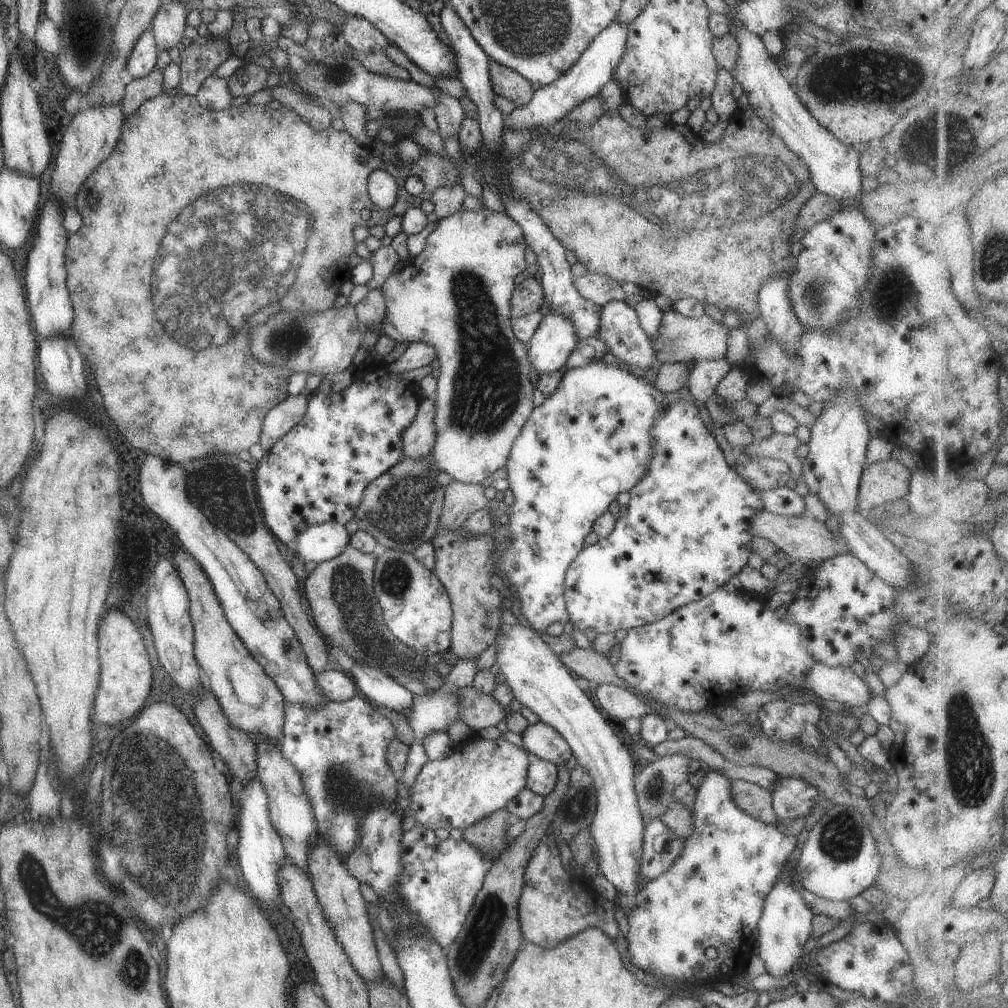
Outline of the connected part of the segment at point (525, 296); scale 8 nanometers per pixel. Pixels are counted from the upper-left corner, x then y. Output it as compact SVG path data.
M537 276L528 278L518 284L511 299L511 316L513 319L540 311L545 302L543 287Z

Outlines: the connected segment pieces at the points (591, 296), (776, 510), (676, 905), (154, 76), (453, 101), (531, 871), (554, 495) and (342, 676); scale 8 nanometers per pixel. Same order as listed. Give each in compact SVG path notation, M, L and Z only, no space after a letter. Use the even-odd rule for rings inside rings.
M589 272L581 278L574 278L573 282L578 293L597 306L604 307L609 301L624 301L627 298L623 284L599 273Z
M787 487L756 490L767 512L786 517L803 515L805 512L805 498L797 494L795 490Z
M711 771L706 774L704 782L697 790L697 796L693 803L693 831L691 836L684 840L684 847L678 859L663 874L656 879L651 879L646 887L641 887L635 896L635 906L631 912L627 914L628 919L628 956L630 963L634 964L640 971L644 971L654 977L663 977L664 979L674 980L674 982L682 982L682 984L696 985L718 985L720 983L731 983L735 977L740 977L746 973L749 959L753 956L754 941L752 940L752 932L758 927L759 919L763 912L763 905L766 896L770 890L776 885L778 876L786 864L794 846L796 847L796 838L794 836L786 836L781 828L770 825L756 819L755 817L745 814L731 798L731 782L717 771Z
M159 68L142 79L134 79L125 86L125 96L120 103L124 118L131 116L138 108L148 100L157 98L165 91L163 86L163 72Z
M439 89L436 92L439 97L433 108L439 125L438 132L444 140L452 136L458 137L462 122L465 120L464 110L458 99L448 96Z
M546 835L536 846L535 854L525 869L525 886L519 899L519 920L524 941L554 947L587 927L597 927L615 940L620 931L614 918L615 902L609 902L601 894L594 894L592 898L582 884L572 882L570 874L564 870L560 854L554 838Z
M602 361L594 362L585 368L566 370L558 389L546 399L542 406L532 410L520 435L514 440L511 454L505 465L508 471L508 486L514 494L514 504L508 507L508 512L512 512L509 523L510 546L502 554L502 564L498 567L500 573L507 577L516 588L522 603L522 616L536 633L543 634L550 625L556 622L563 626L569 622L570 614L566 609L566 600L564 599L566 572L574 558L584 549L584 540L593 530L594 522L610 509L619 493L630 491L643 478L652 457L652 438L649 434L651 427L661 415L663 408L665 409L668 405L667 400L664 400L664 395L655 388L654 384L648 384L646 378L636 378L630 372L622 371L617 366L607 365Z
M333 668L316 673L315 680L328 701L342 703L357 694L357 687L353 680L345 673L337 672Z

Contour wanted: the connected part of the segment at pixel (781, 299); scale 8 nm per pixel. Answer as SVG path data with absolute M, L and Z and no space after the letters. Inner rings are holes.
M789 271L769 277L759 290L758 306L768 332L780 340L789 355L793 355L806 329L794 312L789 298L790 274L792 272Z

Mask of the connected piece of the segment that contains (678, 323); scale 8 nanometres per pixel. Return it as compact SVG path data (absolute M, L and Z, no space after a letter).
M678 307L663 312L659 334L650 339L657 360L662 363L686 363L700 360L725 358L728 351L729 329L720 321L704 314L700 317L687 317Z

